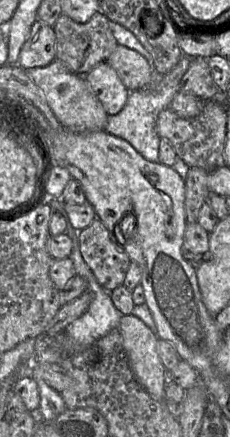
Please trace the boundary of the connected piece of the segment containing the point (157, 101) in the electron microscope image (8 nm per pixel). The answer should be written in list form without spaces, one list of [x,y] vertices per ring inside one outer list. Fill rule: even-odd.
[[[188,56],[182,57],[168,73],[161,76],[156,86],[147,86],[138,91],[130,91],[123,109],[116,115],[109,115],[105,131],[126,140],[146,160],[159,162],[159,145],[161,137],[156,132],[156,120],[161,111],[170,107],[170,103],[180,90],[180,81],[186,73],[190,60]]]

